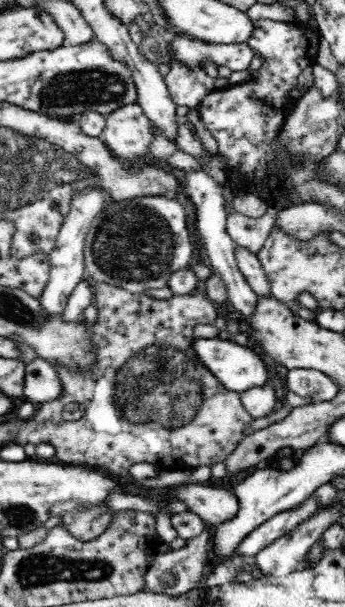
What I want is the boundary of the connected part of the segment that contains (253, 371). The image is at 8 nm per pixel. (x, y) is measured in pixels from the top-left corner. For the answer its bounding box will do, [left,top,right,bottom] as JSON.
[191,338,266,393]

